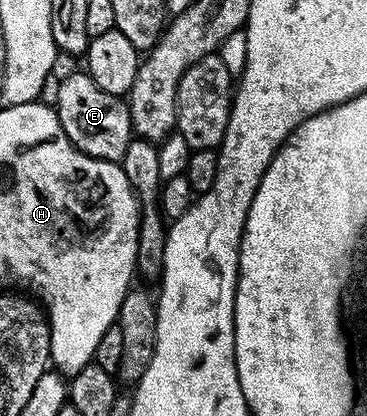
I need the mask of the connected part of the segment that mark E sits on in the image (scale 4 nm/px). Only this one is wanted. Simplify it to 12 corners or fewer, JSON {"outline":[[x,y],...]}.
{"outline":[[84,71],[55,111],[80,152],[121,161],[134,139],[128,103]]}

